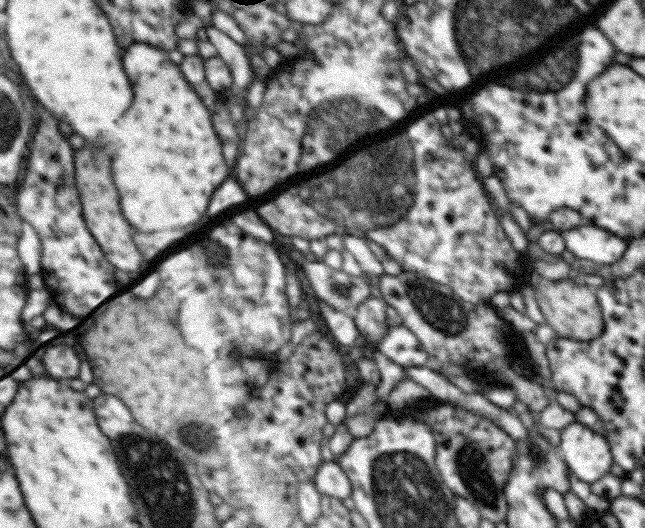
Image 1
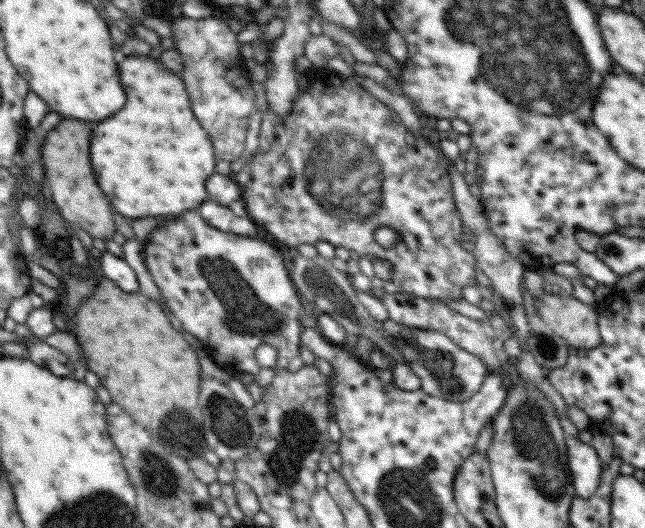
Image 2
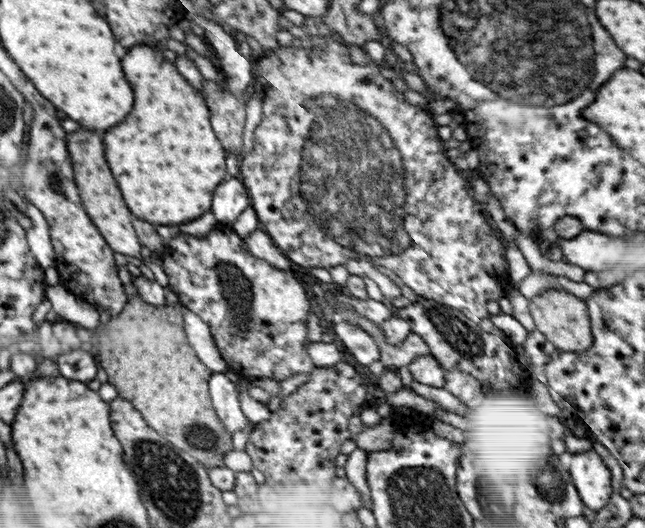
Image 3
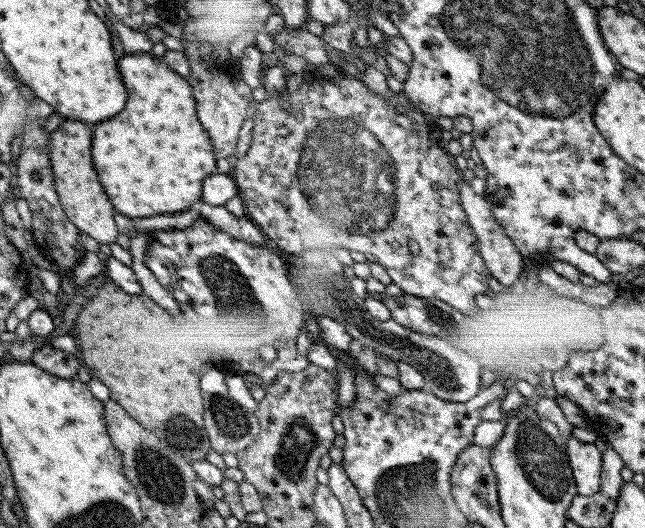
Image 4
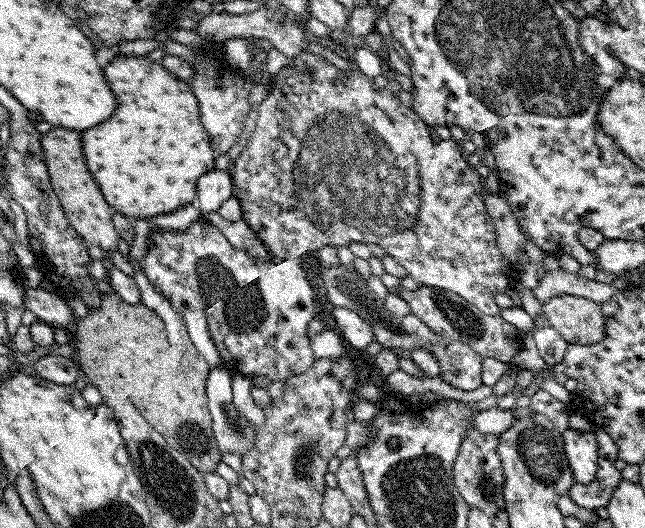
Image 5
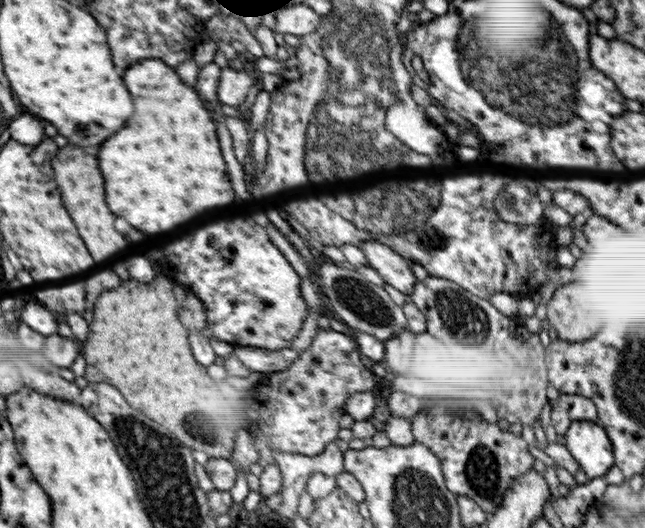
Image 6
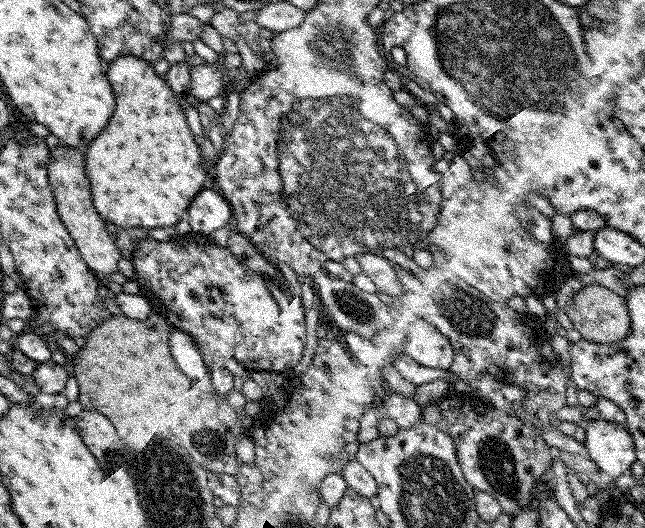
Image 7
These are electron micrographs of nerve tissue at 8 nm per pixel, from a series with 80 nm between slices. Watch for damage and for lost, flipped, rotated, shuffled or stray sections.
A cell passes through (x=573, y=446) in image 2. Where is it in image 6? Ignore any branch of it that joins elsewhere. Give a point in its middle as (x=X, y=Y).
(x=589, y=444)

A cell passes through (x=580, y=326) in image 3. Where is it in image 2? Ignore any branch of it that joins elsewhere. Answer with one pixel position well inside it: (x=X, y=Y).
(x=577, y=324)

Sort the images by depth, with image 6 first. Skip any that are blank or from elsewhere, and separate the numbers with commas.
6, 7, 1, 3, 5, 4, 2

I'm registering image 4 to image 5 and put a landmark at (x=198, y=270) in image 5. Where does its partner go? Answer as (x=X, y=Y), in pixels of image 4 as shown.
(x=206, y=267)

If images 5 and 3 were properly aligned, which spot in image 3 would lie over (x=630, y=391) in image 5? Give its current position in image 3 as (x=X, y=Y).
(x=619, y=400)

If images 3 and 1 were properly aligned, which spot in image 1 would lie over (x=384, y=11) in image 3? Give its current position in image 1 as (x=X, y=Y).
(x=396, y=18)

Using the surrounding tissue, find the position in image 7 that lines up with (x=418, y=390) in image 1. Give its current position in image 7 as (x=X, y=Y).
(x=442, y=390)

